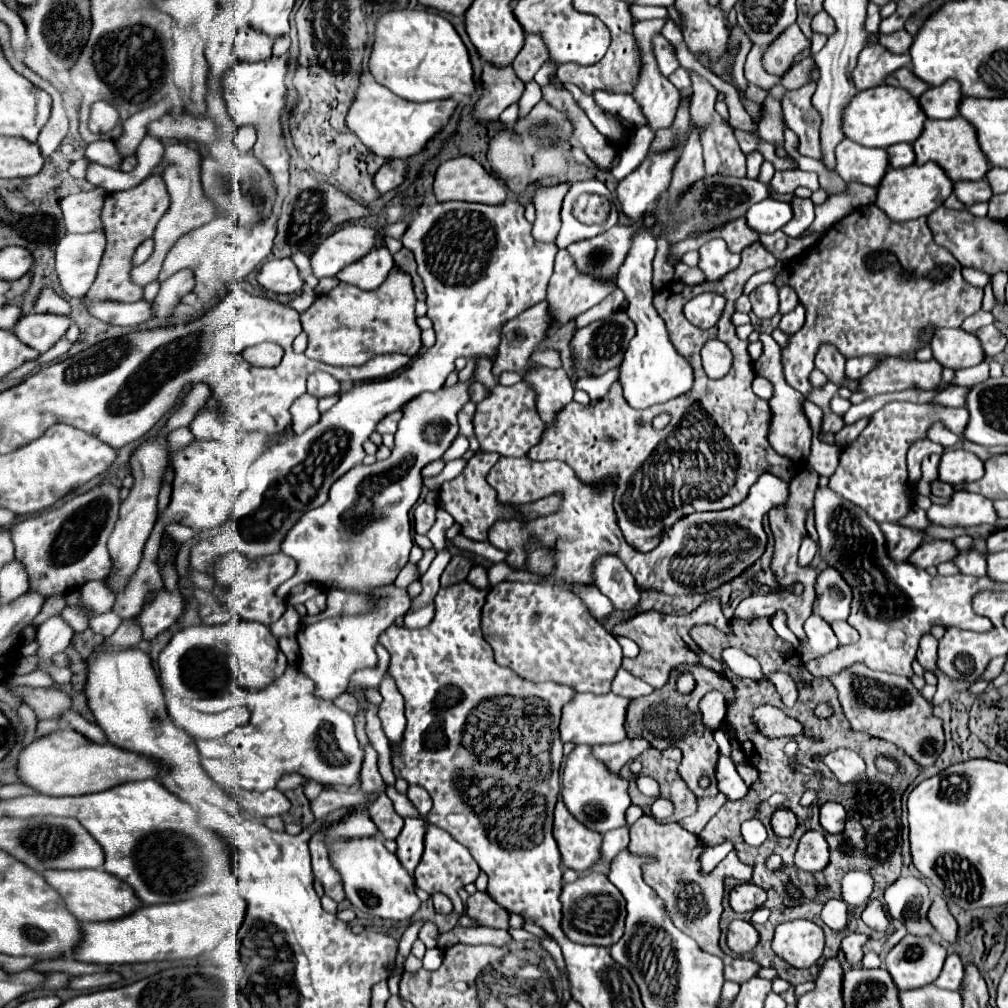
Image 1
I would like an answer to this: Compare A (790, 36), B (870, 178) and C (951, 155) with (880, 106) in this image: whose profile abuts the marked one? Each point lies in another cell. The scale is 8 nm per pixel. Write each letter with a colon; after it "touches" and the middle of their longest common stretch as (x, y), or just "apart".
A: apart
B: touches (864, 145)
C: touches (920, 132)

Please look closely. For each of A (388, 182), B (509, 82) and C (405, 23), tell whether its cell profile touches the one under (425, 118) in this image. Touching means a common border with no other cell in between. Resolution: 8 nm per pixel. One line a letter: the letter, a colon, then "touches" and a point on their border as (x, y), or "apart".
A: touches (395, 158)
B: apart
C: touches (404, 97)

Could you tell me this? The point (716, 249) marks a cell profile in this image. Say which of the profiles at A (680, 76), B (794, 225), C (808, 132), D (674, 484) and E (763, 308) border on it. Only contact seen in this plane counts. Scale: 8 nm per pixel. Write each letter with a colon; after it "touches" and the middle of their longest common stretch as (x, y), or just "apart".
A: apart
B: apart
C: apart
D: touches (728, 272)
E: apart

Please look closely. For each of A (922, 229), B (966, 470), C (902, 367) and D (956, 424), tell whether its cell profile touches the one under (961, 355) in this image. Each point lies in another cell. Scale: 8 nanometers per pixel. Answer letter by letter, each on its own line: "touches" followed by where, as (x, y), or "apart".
A: touches (947, 326)
B: apart
C: touches (937, 362)
D: apart

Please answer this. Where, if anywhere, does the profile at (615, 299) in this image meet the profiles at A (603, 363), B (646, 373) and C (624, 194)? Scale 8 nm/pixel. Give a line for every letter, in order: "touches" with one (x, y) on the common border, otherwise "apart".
A: touches (598, 318)
B: touches (622, 292)
C: apart

